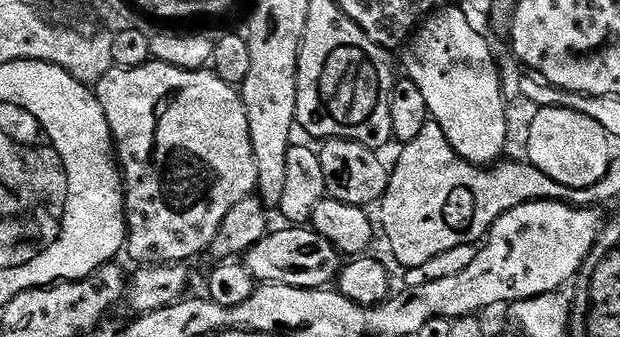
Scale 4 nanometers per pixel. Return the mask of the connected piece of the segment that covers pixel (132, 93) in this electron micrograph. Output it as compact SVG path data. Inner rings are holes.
M152 59L145 65L132 68L113 67L109 73L102 75L102 79L94 86L94 92L102 111L106 115L106 123L112 132L112 140L122 170L124 183L124 220L128 227L126 238L126 253L129 253L140 267L153 265L175 265L191 262L195 253L200 253L211 246L214 235L222 227L222 219L234 207L234 203L242 203L242 199L256 193L258 167L254 163L254 147L250 143L250 123L246 115L244 100L240 98L237 86L228 85L211 68L179 69L170 67L166 63Z

